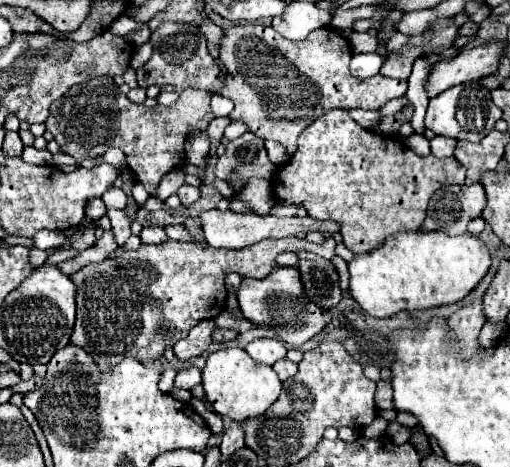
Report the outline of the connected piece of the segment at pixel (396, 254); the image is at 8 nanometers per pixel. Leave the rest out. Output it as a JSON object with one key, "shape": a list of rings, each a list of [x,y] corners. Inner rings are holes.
{"shape":[[[412,231],[388,237],[380,249],[358,253],[348,263],[350,295],[374,317],[390,317],[398,311],[428,309],[460,301],[470,293],[490,267],[488,247],[474,235],[446,235],[440,231]]]}

